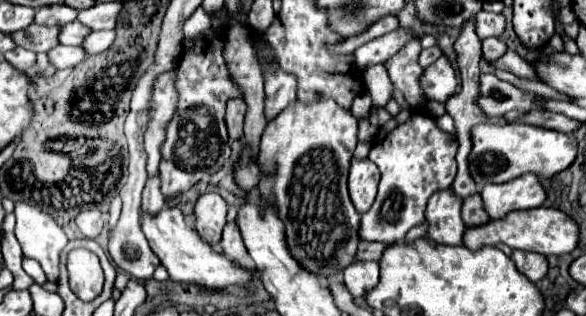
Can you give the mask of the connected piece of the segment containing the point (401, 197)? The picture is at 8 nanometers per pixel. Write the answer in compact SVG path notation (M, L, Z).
M402 111L376 135L368 159L378 165L382 179L372 207L360 215L360 241L398 243L406 233L424 223L430 195L452 185L456 175L456 141L440 131L422 111Z

